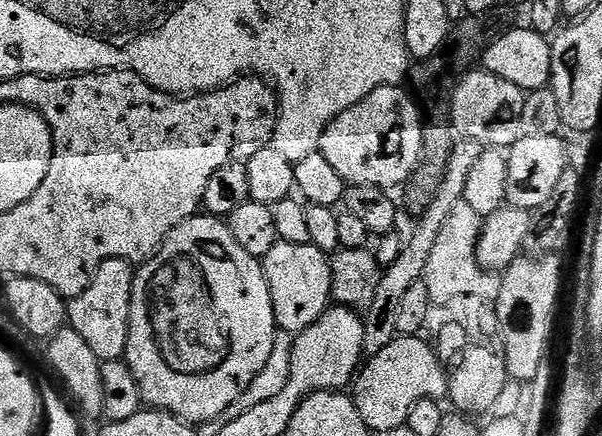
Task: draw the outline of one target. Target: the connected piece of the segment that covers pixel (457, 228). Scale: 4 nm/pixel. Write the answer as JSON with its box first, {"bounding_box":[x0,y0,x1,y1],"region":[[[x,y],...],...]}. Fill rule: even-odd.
{"bounding_box":[423,202,501,306],"region":[[[464,202],[457,204],[447,222],[443,222],[443,230],[439,230],[431,258],[427,258],[423,277],[434,305],[441,306],[444,300],[453,300],[456,296],[470,296],[468,299],[473,302],[496,301],[501,276],[486,270],[477,257],[477,239],[481,237],[482,223],[483,218]]]}

